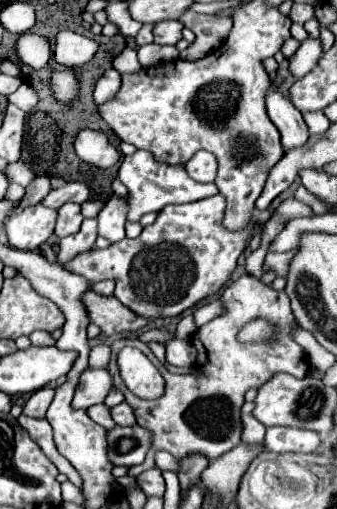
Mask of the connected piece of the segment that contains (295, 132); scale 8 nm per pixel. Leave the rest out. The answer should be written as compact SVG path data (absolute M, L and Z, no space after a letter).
M278 87L268 89L266 109L272 123L278 127L282 135L282 147L286 151L294 147L302 147L308 141L310 135L302 119L302 113L296 111L296 107L292 107L292 101L288 99L288 95L284 95Z

